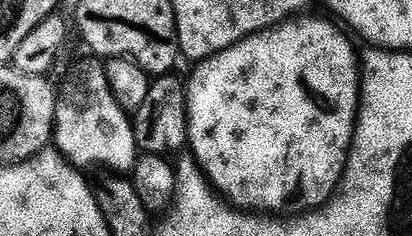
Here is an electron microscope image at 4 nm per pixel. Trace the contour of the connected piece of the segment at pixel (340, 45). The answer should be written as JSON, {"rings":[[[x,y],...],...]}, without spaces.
{"rings":[[[301,16],[299,19],[283,21],[281,25],[276,25],[272,29],[264,29],[261,33],[256,33],[253,37],[246,38],[245,41],[239,41],[234,47],[230,47],[226,51],[215,53],[213,57],[208,57],[205,61],[199,62],[199,64],[193,68],[196,70],[193,71],[192,78],[189,76],[186,81],[186,88],[188,91],[188,145],[190,146],[191,156],[194,158],[196,164],[199,165],[200,172],[208,178],[213,190],[215,190],[217,194],[223,195],[229,206],[235,207],[241,211],[251,211],[256,215],[284,215],[287,214],[284,213],[287,209],[293,209],[293,214],[300,215],[305,211],[323,209],[324,206],[331,201],[332,196],[336,194],[337,189],[340,188],[340,180],[344,178],[344,168],[348,162],[348,152],[352,150],[352,137],[356,133],[356,118],[360,112],[360,71],[362,65],[358,60],[358,49],[356,53],[355,47],[348,42],[347,35],[349,36],[349,34],[345,32],[343,28],[340,28],[341,30],[335,29],[330,22],[323,21],[320,17],[303,17],[304,16]]]}

